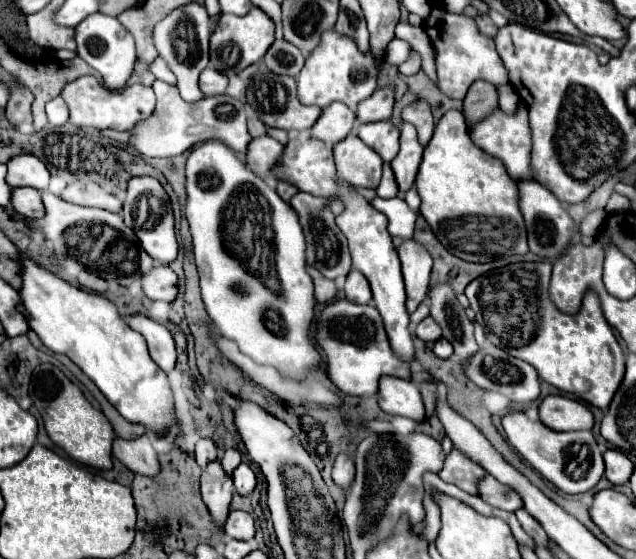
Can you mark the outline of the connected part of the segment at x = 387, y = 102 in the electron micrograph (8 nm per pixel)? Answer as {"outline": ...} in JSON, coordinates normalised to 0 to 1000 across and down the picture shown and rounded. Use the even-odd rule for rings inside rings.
{"outline":[[[602,154],[586,165],[574,182],[561,190],[561,215],[564,218],[593,218],[615,211],[621,186],[621,154]]]}

